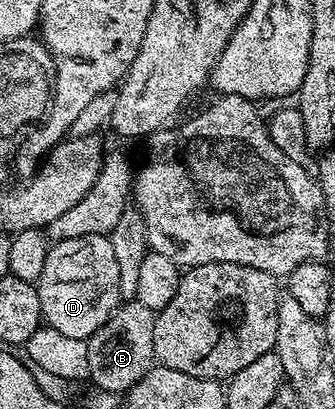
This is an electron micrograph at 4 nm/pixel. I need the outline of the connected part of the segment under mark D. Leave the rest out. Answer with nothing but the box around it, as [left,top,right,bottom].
[37,236,121,341]

